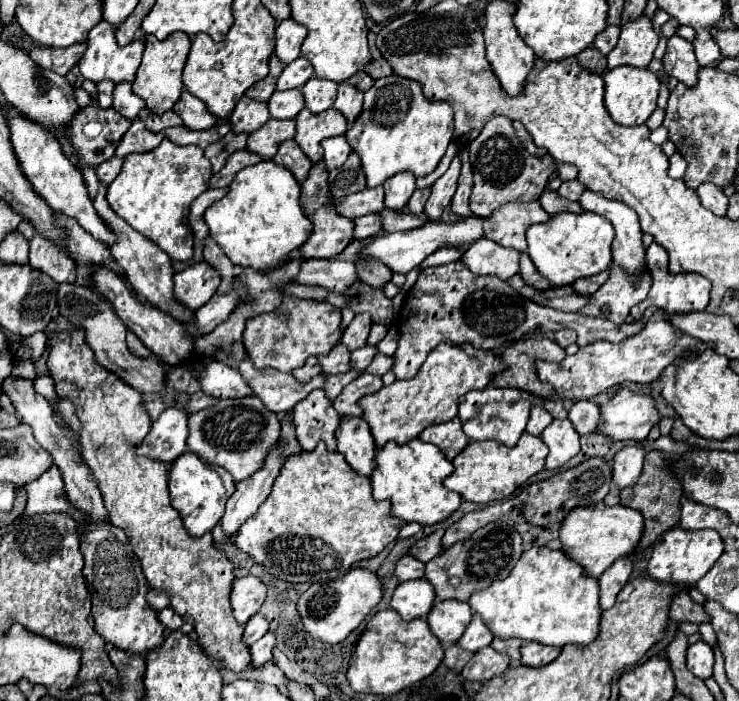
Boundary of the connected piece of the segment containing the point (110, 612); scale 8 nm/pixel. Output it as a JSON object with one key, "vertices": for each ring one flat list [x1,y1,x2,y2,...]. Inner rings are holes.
{"vertices":[[85,520,85,528,81,532,81,554,85,558,83,576,87,580,87,588,93,600,95,630,105,642,127,652,145,654,163,644,165,626,169,630,181,630,185,622,173,608,165,608,159,612,159,620,163,622,161,624,157,620,157,612,147,604,145,596,151,590,149,582,143,576,139,558,135,556,121,528,109,522,89,524,89,520]]}

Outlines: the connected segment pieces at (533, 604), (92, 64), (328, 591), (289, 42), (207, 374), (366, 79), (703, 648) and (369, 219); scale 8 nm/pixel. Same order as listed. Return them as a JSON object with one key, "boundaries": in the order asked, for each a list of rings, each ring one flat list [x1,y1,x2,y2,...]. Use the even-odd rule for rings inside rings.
{"boundaries":[[[547,546,523,552,513,572,491,588,475,592,469,600,469,606,473,612,481,614,473,614,471,624,457,642,469,652,477,652,479,648,489,646,493,636,515,636,545,646,587,646,599,634,601,606,597,578,587,576,585,570,577,562,573,562,563,550,551,550]],[[101,20,89,32,87,52,85,52,85,58,81,58,81,62,79,62,79,70,81,70,81,74,87,80,93,80,93,82,101,82,101,80,113,80,115,84,119,84,119,82,131,82,133,76,135,76,135,72,137,72,137,68,139,68,143,50,145,50,145,36,135,38,127,46,119,46,117,40,115,40,115,28,107,20]],[[353,568,345,576,329,582,329,584,313,584,297,602,297,610,301,612,303,626,315,640,339,644,343,642,363,620,365,616,381,602,383,588,377,572,365,568]],[[287,18,277,26,277,46,275,46,275,54,279,56,279,60,283,64,289,64,293,60,299,58,301,52,301,44,307,38,307,28,303,24,297,24,295,20]],[[209,360,201,370,199,386,203,392,209,392,209,396,215,398,245,398,253,394,237,368,215,360]],[[359,72,357,76,353,76,351,80,349,80,355,88,359,88,361,92,365,92,365,90,369,90,371,86,373,86,373,80,371,80,371,76,369,74,365,74,365,72],[355,80,355,82,353,82]],[[699,640,687,650,687,668,701,680,713,676,713,650,709,644]],[[367,214,355,220,355,238,357,240,365,240,365,238,373,238,377,234,381,234,383,222,381,216,377,214]]]}

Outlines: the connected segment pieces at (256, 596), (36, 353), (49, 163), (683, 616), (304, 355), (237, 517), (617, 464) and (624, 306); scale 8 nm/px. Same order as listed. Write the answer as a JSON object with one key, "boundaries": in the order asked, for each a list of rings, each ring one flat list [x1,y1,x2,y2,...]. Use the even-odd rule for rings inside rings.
{"boundaries":[[[257,576,237,578,231,590,231,606,235,620,245,624,253,614,259,612,261,604,265,602,265,596,267,596,267,586]],[[39,331,29,337,22,337,20,344,29,347,32,350,32,355,30,360,32,362,38,360,45,348,47,343,47,336,44,331]],[[21,114,5,116,5,120,9,124,9,132,11,132,9,140,11,140,15,158,21,166,21,172,31,182,31,188,35,190,35,194,39,194,53,210,57,210,57,212,61,212,69,218,75,218,93,238,103,240,105,244,113,244,115,236,107,230,103,220,97,216,79,170,63,154,61,144,57,142,57,138,51,136,51,132,47,132,43,126,23,118]],[[681,592,673,598,671,604,671,620,675,622,709,622,709,614,705,612,705,608,697,602,691,600,691,596,687,592]],[[285,296,281,308,247,320,243,344,255,368,277,368,281,372,291,372,295,368,301,368,309,356,327,354,341,340,341,334,339,308,331,306,329,302]],[[277,444,277,448,273,448,273,452,269,452,265,468,261,468,261,472,255,472,247,480,237,482,235,492,227,502,225,516,221,518,223,530,227,536,235,534,239,530,239,526,247,518,251,518,257,512,257,508,265,502,279,470,281,470,281,446]],[[627,444,613,458,613,484,623,490,637,484,645,460,645,448,637,444]],[[613,264,611,278,589,298,589,304,581,310,581,314,621,324,629,316,631,308,647,298,649,288,651,288,649,272,645,272,645,276,641,276,641,284,633,288,633,284,629,284,629,280,625,280,625,276,621,276,621,272,617,272,617,266]]]}

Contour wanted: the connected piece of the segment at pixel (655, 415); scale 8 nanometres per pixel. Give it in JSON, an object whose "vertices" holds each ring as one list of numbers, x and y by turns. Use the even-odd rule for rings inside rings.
{"vertices":[[629,388,607,398,601,404,601,416,603,422,599,426,599,434,613,440,645,440,649,430,663,418,651,392,635,394]]}

